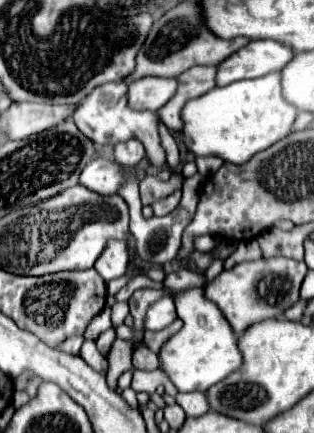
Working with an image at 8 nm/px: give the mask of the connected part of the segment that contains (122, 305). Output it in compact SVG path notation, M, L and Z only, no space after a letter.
M118 302L112 306L112 328L118 328L120 324L124 324L124 318L128 316L128 304L126 302Z

